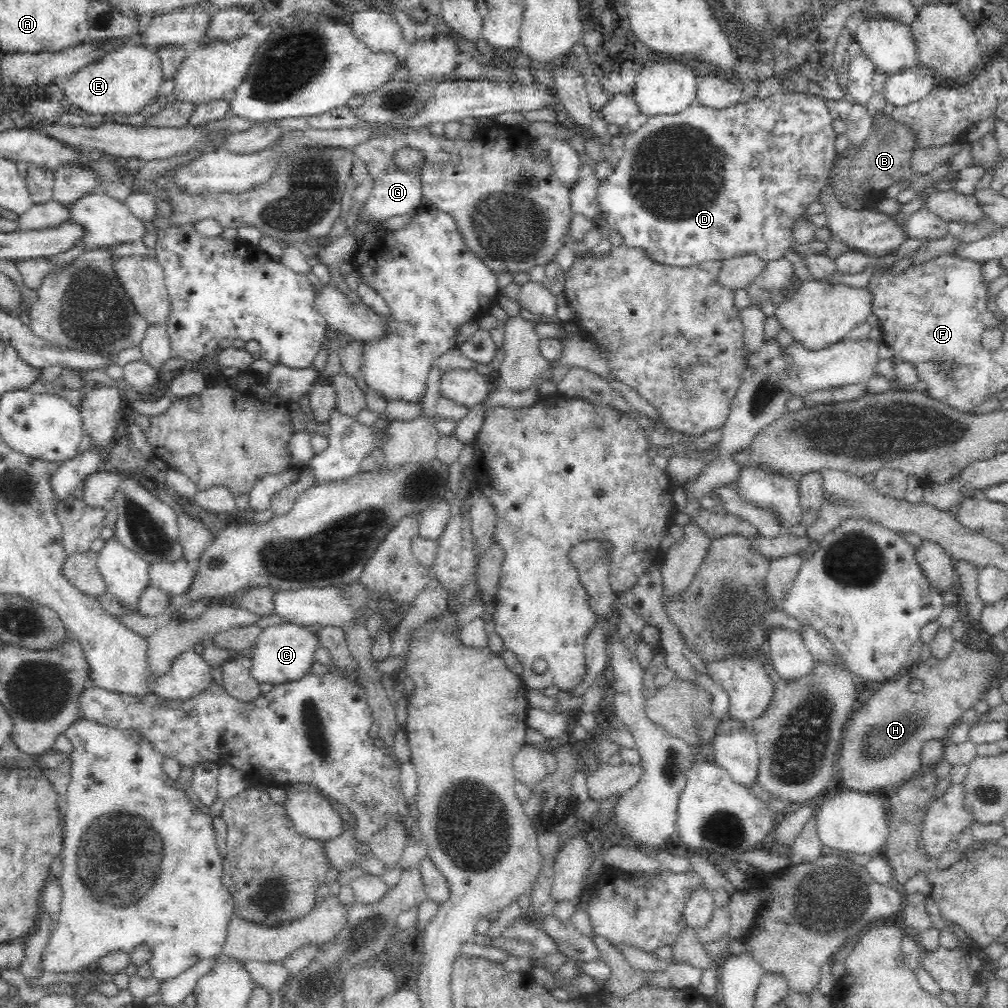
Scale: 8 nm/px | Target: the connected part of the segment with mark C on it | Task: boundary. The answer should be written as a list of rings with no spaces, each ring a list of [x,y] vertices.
[[[284,622],[261,629],[260,636],[251,649],[251,671],[258,682],[273,685],[294,682],[310,673],[315,663],[314,652],[320,648],[320,636],[316,629],[306,625]]]

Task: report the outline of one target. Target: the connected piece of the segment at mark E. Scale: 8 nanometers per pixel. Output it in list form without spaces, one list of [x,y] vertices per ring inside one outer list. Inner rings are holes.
[[[128,44],[120,50],[110,51],[102,59],[82,68],[82,71],[60,82],[66,100],[78,107],[80,113],[100,116],[132,116],[159,98],[158,90],[165,76],[156,49]]]

